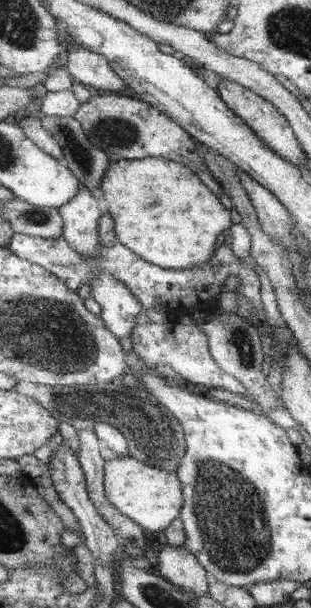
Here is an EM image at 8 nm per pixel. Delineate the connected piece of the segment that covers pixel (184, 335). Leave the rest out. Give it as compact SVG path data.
M170 320L166 324L150 322L146 325L137 324L132 330L131 342L134 353L139 353L145 359L145 365L150 368L164 364L173 368L188 381L194 381L196 385L210 385L246 396L247 389L243 387L233 375L226 373L213 358L209 346L209 337L202 331L200 325L178 325L176 320Z

